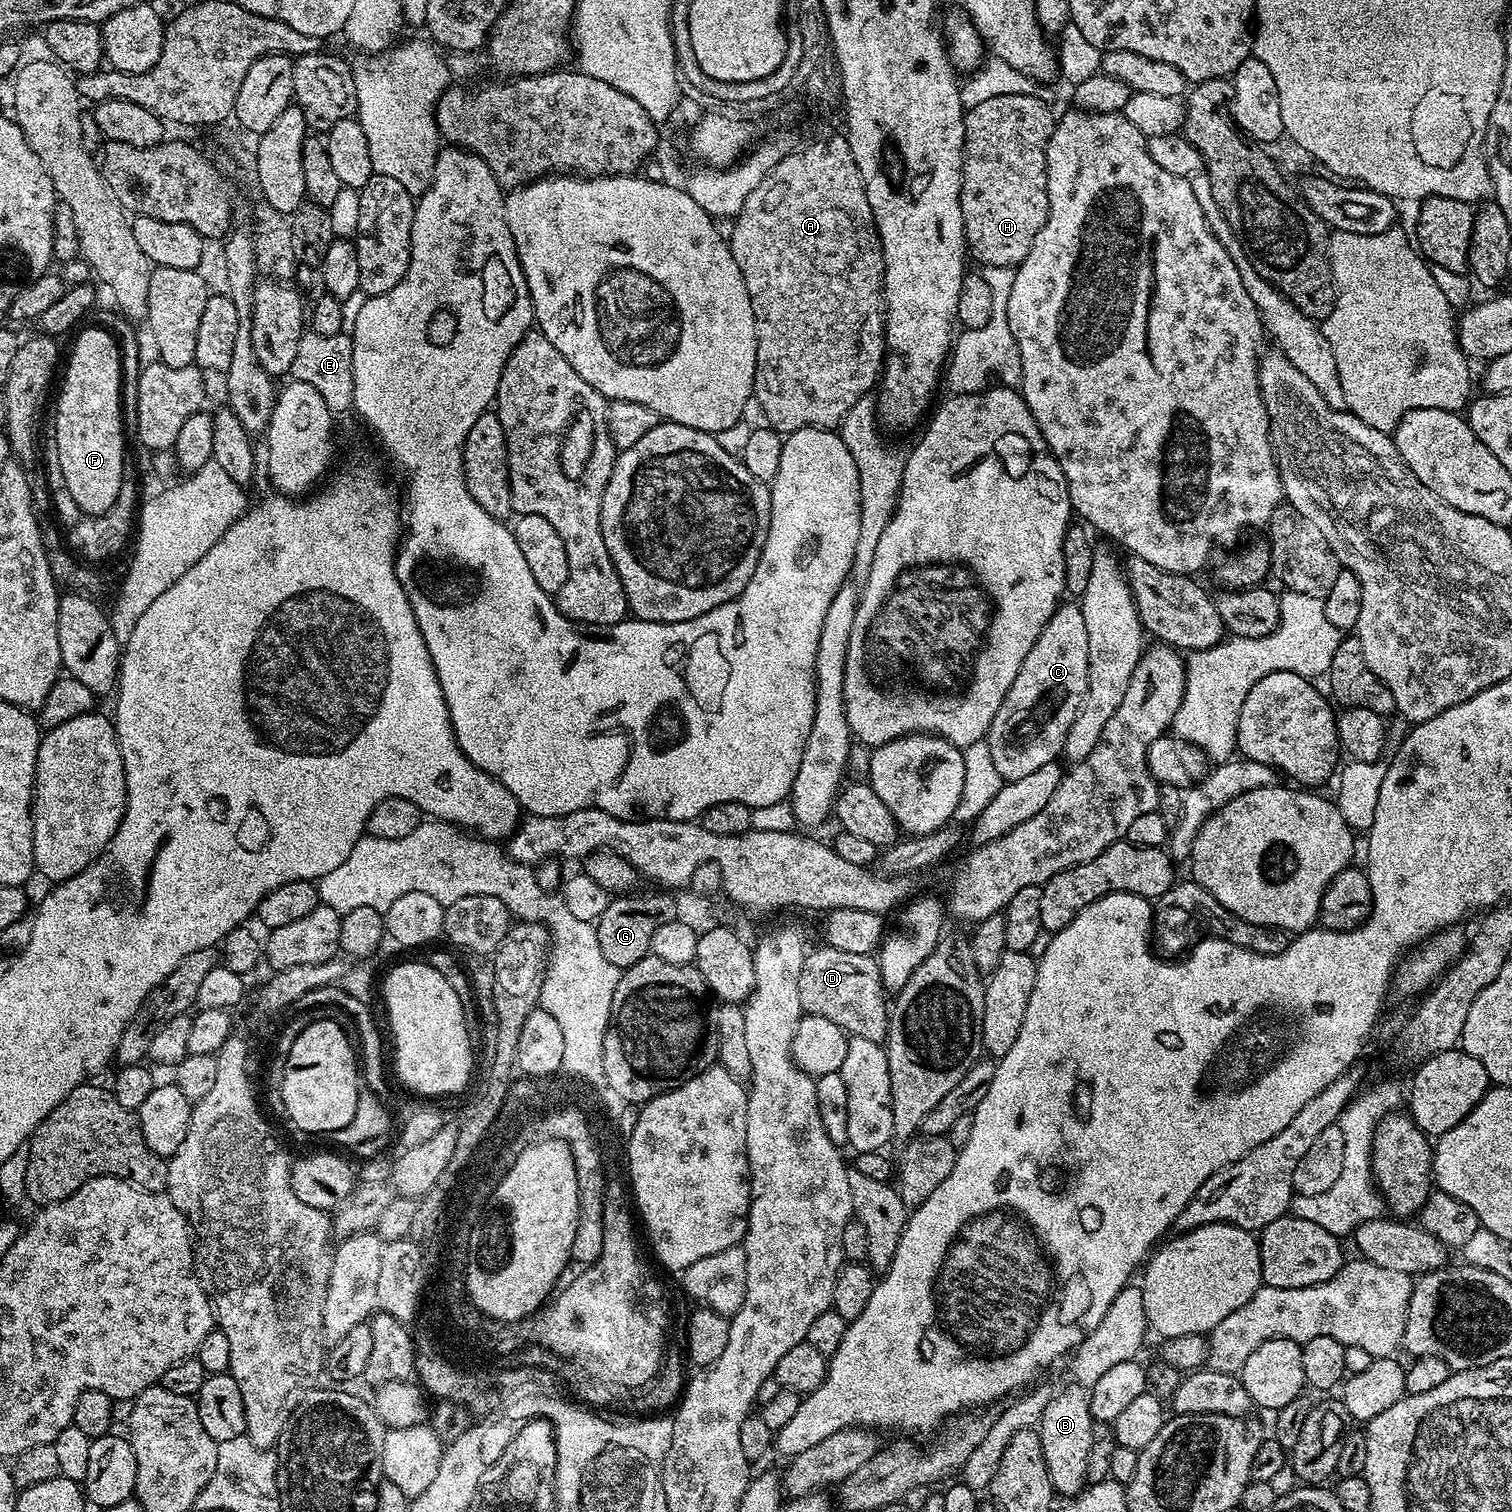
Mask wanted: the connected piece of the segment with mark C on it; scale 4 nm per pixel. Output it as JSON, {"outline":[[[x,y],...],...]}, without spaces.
{"outline":[[[1064,602],[1057,607],[1038,642],[1030,646],[1018,678],[1014,678],[992,719],[986,739],[994,767],[1006,782],[1026,778],[1026,774],[1034,774],[1034,770],[1053,763],[1063,753],[1070,722],[1074,722],[1074,714],[1082,706],[1088,681],[1090,642],[1086,642],[1086,618],[1082,618],[1079,603],[1068,603],[1072,604]]]}

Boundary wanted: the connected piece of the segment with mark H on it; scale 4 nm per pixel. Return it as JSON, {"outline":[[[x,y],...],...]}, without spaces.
{"outline":[[[1009,94],[989,98],[964,114],[964,173],[960,179],[960,205],[967,251],[983,267],[1018,266],[1030,254],[1038,230],[1046,226],[1050,210],[1046,146],[1054,127],[1053,109],[1038,97]]]}

